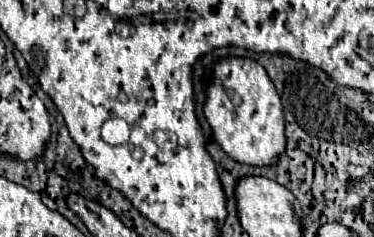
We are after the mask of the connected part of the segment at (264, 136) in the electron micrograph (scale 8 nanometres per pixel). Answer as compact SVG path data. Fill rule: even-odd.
M221 57L213 63L211 81L205 89L205 119L223 151L247 165L273 165L285 149L285 119L281 99L263 69L249 57Z

